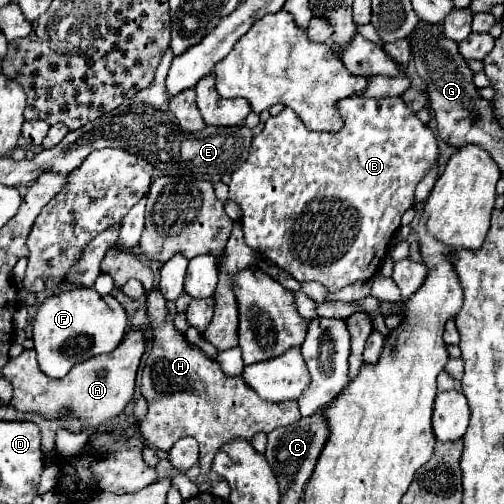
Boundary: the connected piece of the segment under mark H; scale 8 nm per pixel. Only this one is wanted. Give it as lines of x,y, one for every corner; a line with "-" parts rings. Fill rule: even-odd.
153,290
147,304
149,318
153,320
153,350
143,368
141,392
149,404
149,412
141,420
139,430
151,448
169,452
177,440
191,436
199,444
201,472
207,474
219,446
233,442
235,438
253,440
257,432
269,434
279,426
290,426
300,420
296,400
261,400
241,376
225,376
215,360
191,346
185,336
173,328
173,322
167,320
167,302
161,292

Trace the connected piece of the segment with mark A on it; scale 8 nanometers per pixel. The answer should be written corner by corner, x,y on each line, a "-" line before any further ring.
129,328
123,336
125,340
111,354
103,354
99,358
89,358
79,366
73,366
71,372
61,378
47,378
37,364
35,350
23,350
21,356
9,358
3,368
3,378
13,384
11,406
21,412
39,412
47,418
57,418
61,408
71,408
75,418
83,422
83,432
93,434
99,424
119,416
123,408
129,404
135,392
135,376
145,352
145,332
141,328

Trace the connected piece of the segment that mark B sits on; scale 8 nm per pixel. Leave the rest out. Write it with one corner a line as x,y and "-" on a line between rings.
355,96
355,98
347,98
339,104
339,112
343,116
343,130
339,132
313,132
307,130
305,124
299,120
299,116
291,110
285,108
279,116
271,116
263,128
263,132
253,138
251,144
251,152
247,162
233,172
231,182
229,182
229,198
233,202
237,202
243,210
241,222
243,222
243,232
245,232
245,242
255,248
261,256
273,260
279,268
283,268
285,272
289,272
293,278
297,278
299,282
321,282
329,288
329,292
337,292
349,284
355,284
359,280
371,280
377,272
379,266
389,250
389,242
395,236
395,232
401,226
401,216
407,208
411,208
415,204
415,186
423,180
423,176
429,172
429,168
437,162
439,158
439,150
437,150
437,140
435,134
431,132
429,126
425,126
415,112
403,102
403,98
365,98
365,96

